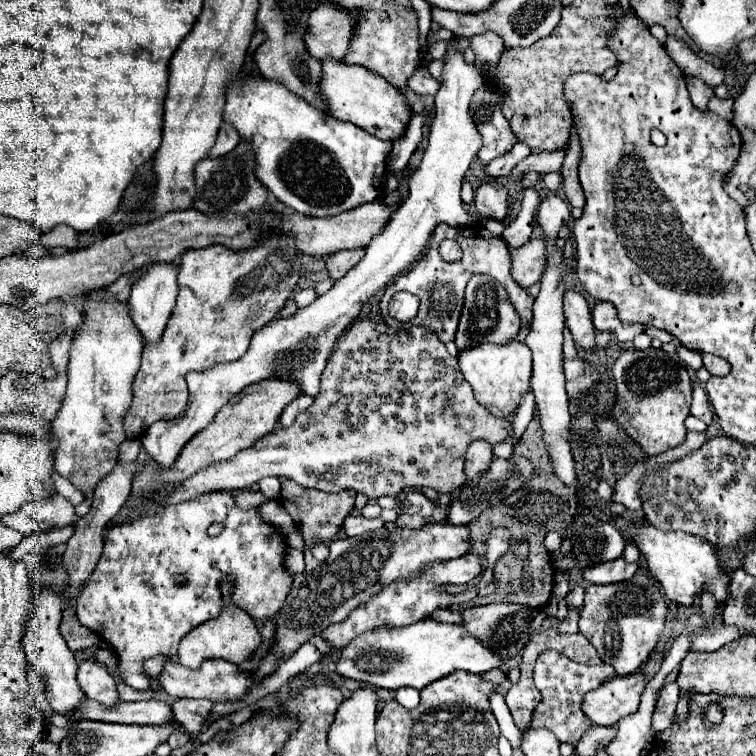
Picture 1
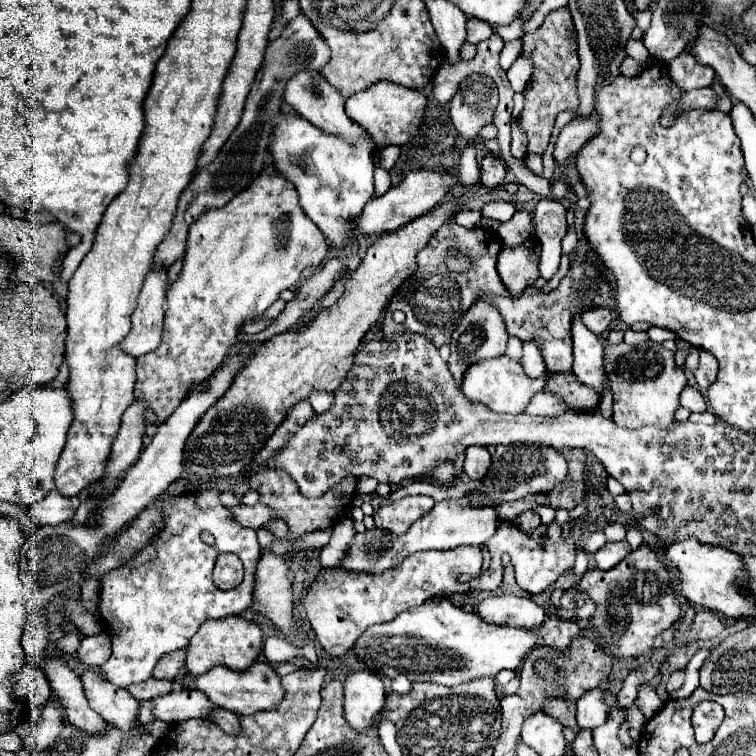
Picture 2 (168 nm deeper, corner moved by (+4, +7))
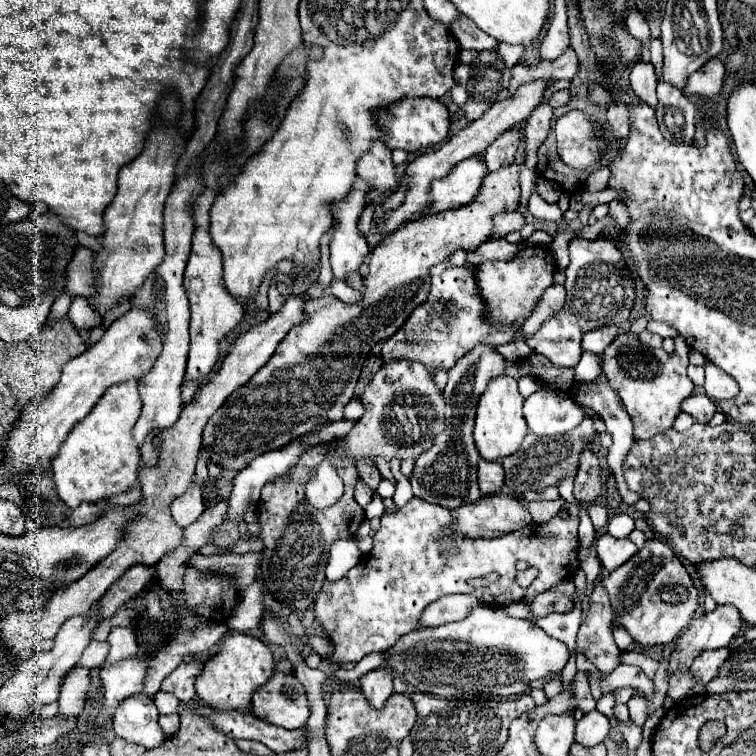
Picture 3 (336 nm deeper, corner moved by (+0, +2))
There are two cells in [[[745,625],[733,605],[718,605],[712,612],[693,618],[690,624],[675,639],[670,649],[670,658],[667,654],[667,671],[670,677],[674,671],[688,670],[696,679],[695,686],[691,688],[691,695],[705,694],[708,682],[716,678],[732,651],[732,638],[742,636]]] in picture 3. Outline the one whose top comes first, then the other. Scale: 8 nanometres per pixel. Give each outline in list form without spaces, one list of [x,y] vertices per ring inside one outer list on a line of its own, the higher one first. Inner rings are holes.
[[[718,605],[712,612],[707,614],[702,614],[698,618],[693,618],[690,624],[680,633],[675,639],[674,644],[672,644],[670,649],[672,654],[670,658],[667,654],[667,671],[670,677],[674,671],[678,670],[688,670],[690,671],[693,660],[700,656],[704,652],[710,650],[716,650],[720,648],[732,648],[732,638],[734,636],[742,636],[744,632],[745,625],[738,613],[738,609],[733,607],[733,605]]]
[[[720,648],[710,650],[700,654],[693,660],[692,667],[689,672],[696,679],[695,686],[691,688],[691,695],[705,694],[705,687],[708,682],[716,678],[732,651],[732,648]]]

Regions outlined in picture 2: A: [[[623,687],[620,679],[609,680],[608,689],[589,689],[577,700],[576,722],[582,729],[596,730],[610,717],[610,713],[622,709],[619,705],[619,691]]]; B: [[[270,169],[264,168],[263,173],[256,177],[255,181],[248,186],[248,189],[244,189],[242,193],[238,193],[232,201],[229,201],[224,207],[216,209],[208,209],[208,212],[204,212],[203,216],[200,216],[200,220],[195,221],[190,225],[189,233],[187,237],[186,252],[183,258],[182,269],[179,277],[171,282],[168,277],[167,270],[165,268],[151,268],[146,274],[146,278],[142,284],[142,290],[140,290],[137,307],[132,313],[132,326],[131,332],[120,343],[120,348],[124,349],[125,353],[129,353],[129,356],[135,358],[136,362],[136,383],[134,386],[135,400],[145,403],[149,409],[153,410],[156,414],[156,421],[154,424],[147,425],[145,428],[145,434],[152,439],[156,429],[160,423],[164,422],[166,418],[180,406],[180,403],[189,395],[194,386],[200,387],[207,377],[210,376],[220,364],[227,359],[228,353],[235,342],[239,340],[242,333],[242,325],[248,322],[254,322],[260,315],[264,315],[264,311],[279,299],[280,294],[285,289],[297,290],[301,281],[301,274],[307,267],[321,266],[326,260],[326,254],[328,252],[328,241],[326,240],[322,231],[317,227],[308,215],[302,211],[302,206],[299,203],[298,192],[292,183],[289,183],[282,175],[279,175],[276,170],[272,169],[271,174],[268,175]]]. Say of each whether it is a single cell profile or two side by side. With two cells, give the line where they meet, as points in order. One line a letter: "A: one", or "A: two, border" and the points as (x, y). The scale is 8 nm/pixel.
A: one
B: two, border (171, 282), (165, 294), (166, 305), (160, 342), (154, 350), (139, 354), (135, 358)

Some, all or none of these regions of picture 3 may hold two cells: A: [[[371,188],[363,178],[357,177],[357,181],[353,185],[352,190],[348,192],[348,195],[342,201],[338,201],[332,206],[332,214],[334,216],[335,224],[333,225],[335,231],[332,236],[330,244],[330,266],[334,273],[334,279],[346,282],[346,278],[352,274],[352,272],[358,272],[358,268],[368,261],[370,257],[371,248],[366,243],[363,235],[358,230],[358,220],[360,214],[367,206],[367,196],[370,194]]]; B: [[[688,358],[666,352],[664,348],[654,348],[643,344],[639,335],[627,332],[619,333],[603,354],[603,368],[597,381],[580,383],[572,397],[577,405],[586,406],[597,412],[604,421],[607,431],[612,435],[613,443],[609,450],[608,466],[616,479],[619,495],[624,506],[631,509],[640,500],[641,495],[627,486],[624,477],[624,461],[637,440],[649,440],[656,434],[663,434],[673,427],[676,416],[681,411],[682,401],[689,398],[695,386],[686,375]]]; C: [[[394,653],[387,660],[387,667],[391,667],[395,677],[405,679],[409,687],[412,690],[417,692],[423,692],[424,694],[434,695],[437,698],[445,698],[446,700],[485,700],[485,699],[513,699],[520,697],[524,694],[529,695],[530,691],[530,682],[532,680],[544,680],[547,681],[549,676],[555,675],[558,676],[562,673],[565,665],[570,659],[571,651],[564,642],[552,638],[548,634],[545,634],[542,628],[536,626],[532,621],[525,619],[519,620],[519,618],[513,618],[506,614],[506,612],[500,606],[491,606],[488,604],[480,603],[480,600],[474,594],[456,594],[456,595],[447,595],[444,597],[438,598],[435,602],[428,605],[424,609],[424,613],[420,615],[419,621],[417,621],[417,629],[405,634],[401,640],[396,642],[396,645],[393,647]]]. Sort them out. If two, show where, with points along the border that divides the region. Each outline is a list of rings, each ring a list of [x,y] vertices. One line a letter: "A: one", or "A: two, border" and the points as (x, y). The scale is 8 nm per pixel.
A: one
B: two, border (603, 373), (609, 385), (619, 397), (632, 422), (635, 440)
C: two, border (480, 604), (476, 605), (458, 621), (449, 621), (435, 627), (417, 629)

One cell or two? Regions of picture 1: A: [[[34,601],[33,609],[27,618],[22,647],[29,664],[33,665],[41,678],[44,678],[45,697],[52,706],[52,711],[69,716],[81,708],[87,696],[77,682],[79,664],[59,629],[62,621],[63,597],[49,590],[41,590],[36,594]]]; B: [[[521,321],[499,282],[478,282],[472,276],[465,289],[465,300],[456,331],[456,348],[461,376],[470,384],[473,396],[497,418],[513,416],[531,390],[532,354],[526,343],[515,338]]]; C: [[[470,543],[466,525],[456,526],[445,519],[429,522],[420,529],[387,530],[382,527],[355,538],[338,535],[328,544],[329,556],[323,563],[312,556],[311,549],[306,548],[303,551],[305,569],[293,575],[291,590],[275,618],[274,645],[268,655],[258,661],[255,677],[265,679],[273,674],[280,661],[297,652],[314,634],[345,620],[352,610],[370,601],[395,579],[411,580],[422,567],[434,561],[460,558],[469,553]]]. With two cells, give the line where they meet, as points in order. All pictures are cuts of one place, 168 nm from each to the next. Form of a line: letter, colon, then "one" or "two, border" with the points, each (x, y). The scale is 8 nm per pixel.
A: one
B: two, border (514, 339), (503, 344), (481, 343), (459, 353)
C: one

